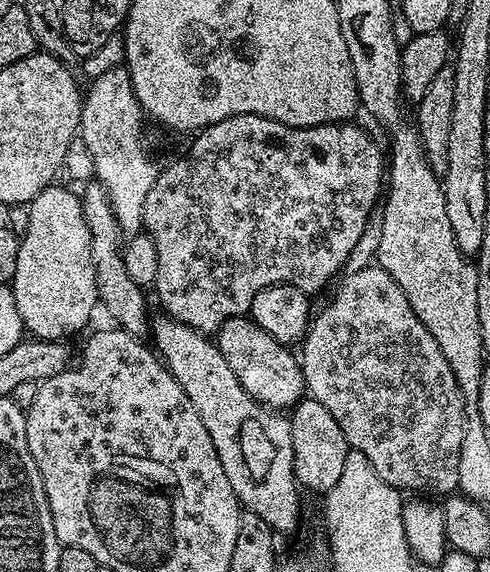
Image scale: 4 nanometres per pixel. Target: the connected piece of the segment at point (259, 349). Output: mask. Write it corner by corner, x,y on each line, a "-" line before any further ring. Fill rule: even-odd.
237,315
224,321
222,328
216,332
216,342
224,361
228,361
232,373
236,373
236,381
244,385
244,389
257,403
264,403
271,409
293,409
307,394
299,356
295,352
293,355
290,352
293,350
287,344
276,341
276,337
268,337
268,333
264,333
264,329
260,329
260,325
256,325
253,319

